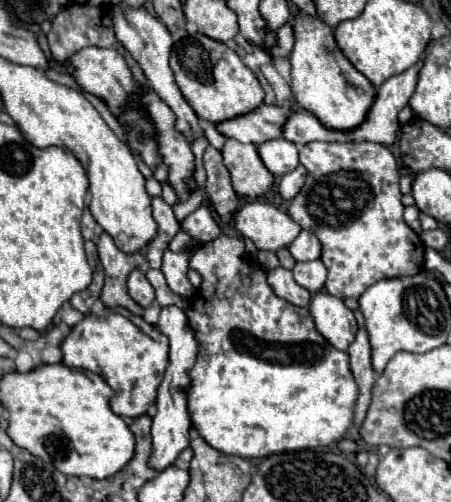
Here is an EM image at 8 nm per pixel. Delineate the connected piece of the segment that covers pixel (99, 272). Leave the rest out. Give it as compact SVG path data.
M87 240L87 242L85 242L85 252L87 252L89 266L93 268L93 282L89 284L89 288L85 288L85 290L73 294L71 300L69 300L69 304L71 304L75 310L83 312L83 314L87 314L87 312L91 310L93 302L99 298L101 288L103 288L103 266L101 266L101 262L99 262L99 258L97 258L97 246L95 246L95 242Z

